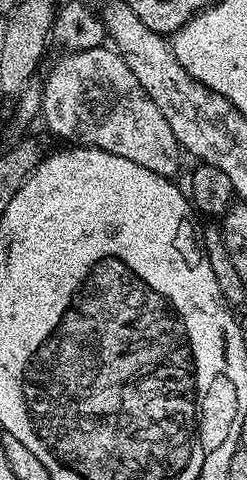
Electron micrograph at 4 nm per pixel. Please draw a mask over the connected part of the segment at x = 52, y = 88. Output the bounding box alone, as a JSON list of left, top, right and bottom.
[39,48,183,179]

